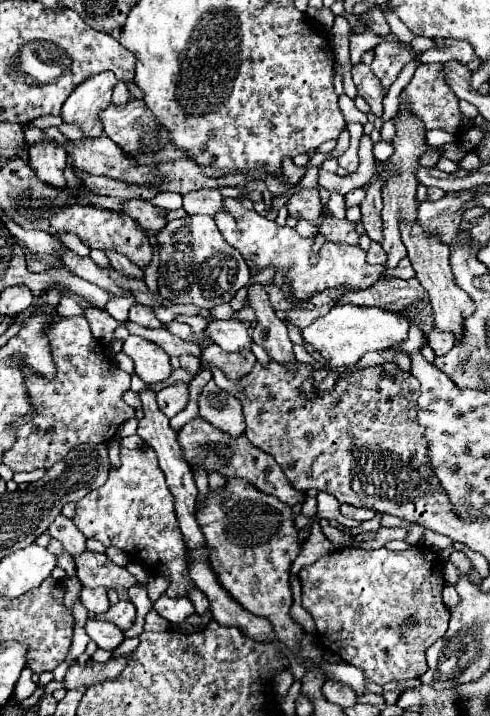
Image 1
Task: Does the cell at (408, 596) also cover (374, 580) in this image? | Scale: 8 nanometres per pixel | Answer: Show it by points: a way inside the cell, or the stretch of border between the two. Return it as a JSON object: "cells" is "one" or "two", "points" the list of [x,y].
{"cells":"one","points":[[390,592]]}

